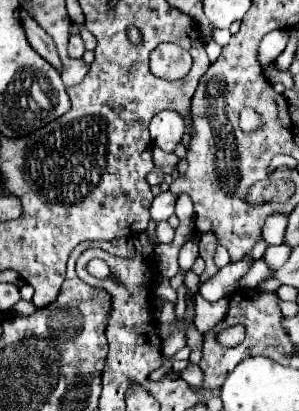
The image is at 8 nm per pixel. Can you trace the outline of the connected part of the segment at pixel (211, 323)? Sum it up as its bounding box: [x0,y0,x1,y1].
[194,292,228,334]

